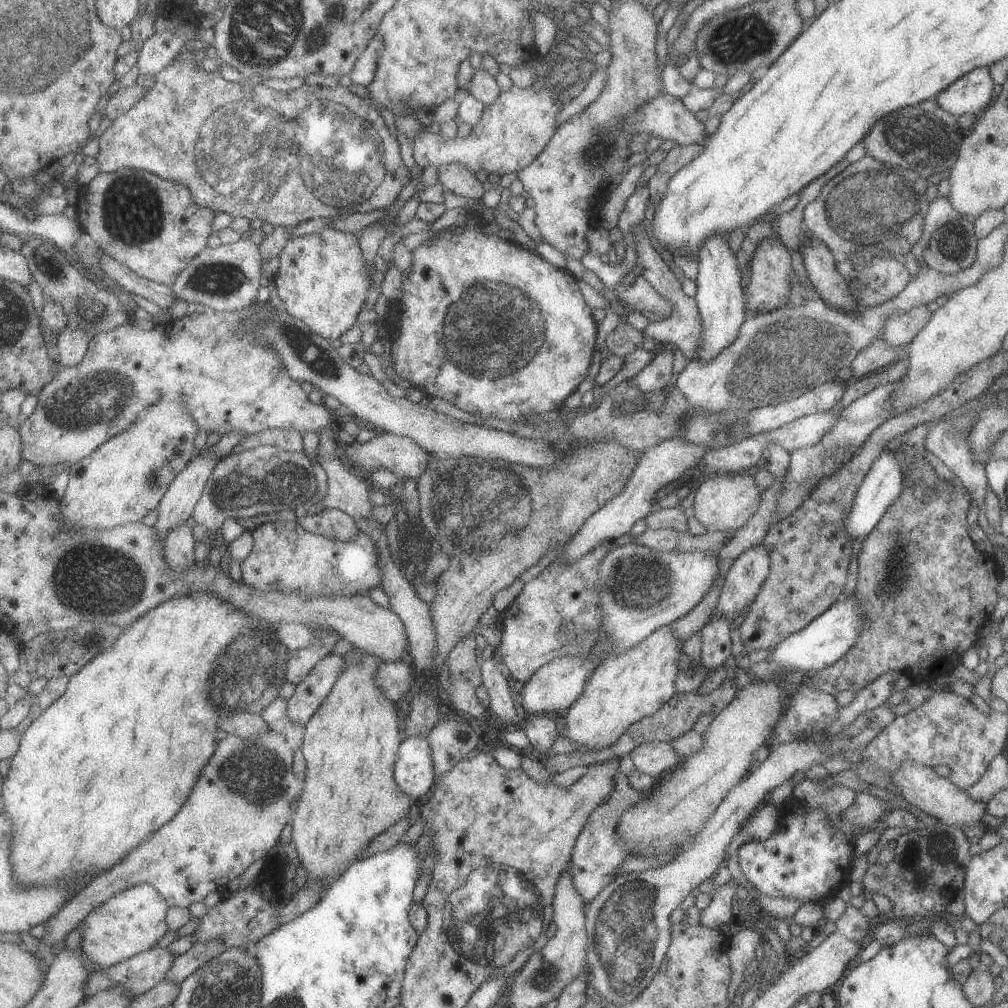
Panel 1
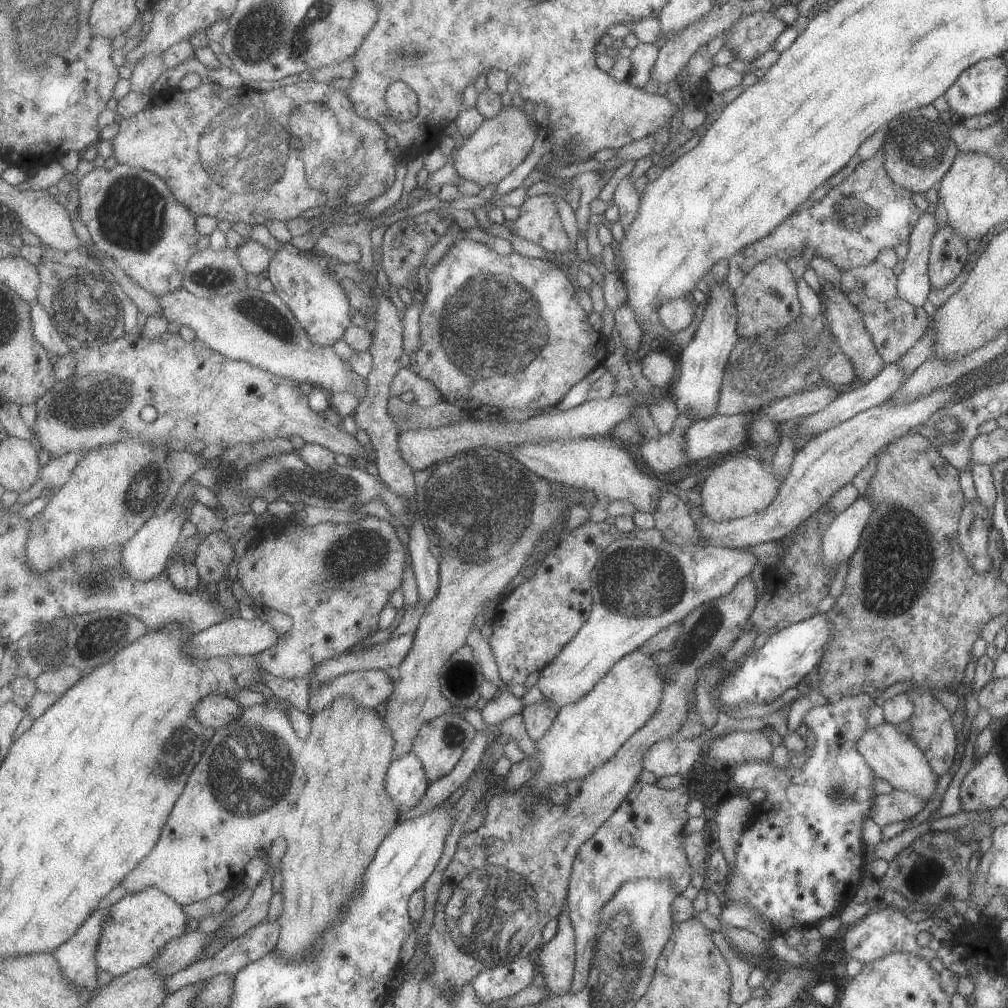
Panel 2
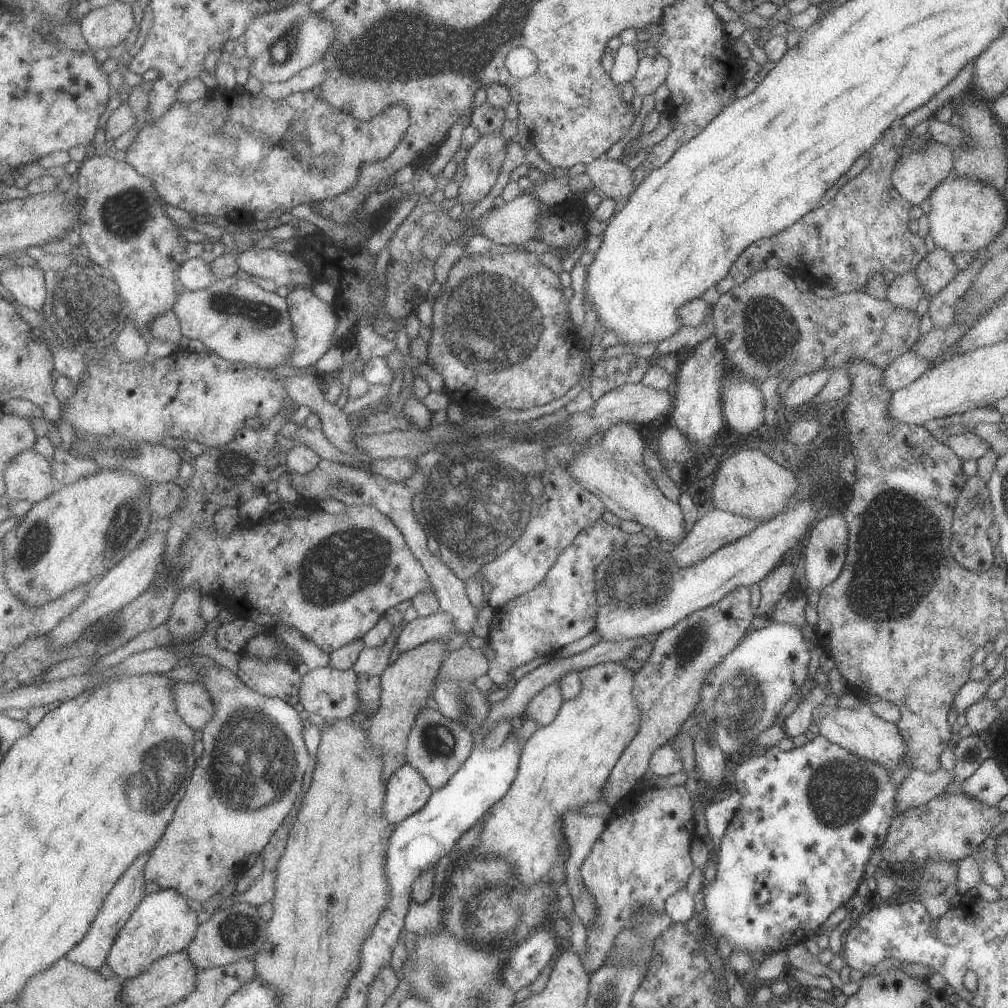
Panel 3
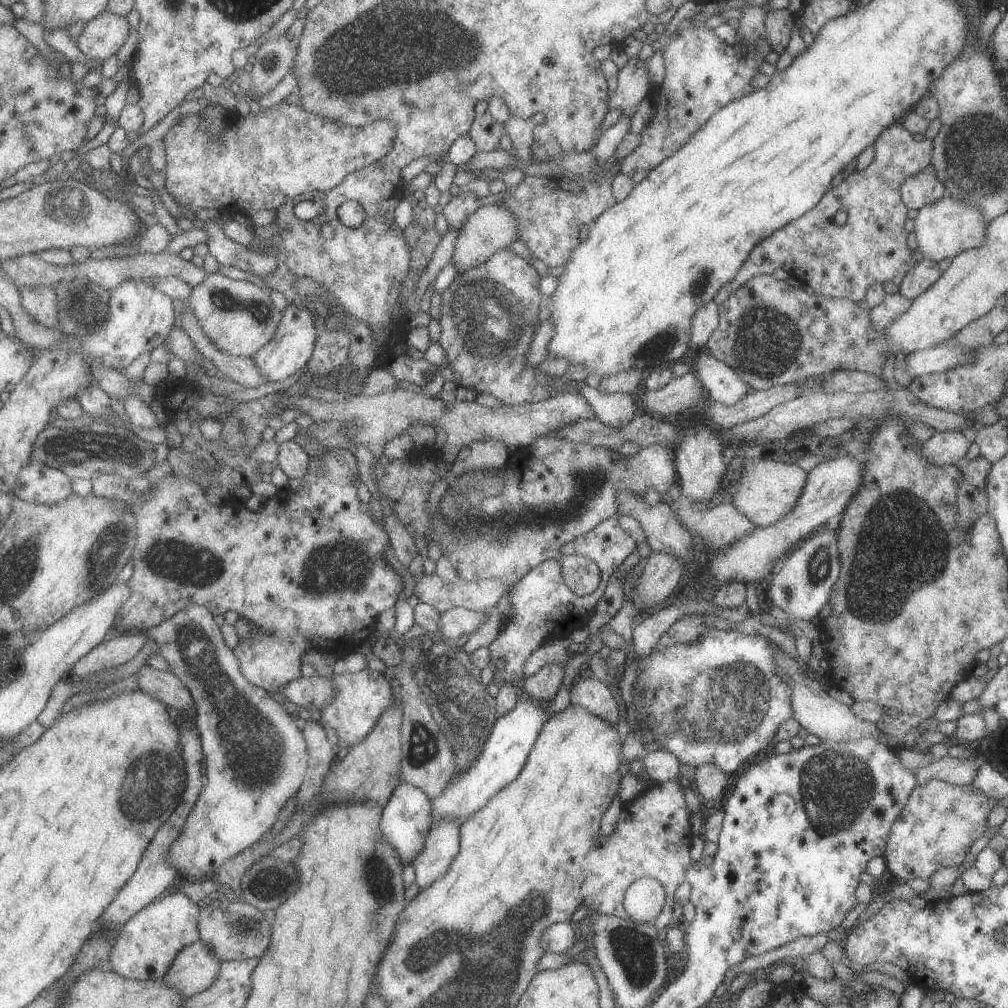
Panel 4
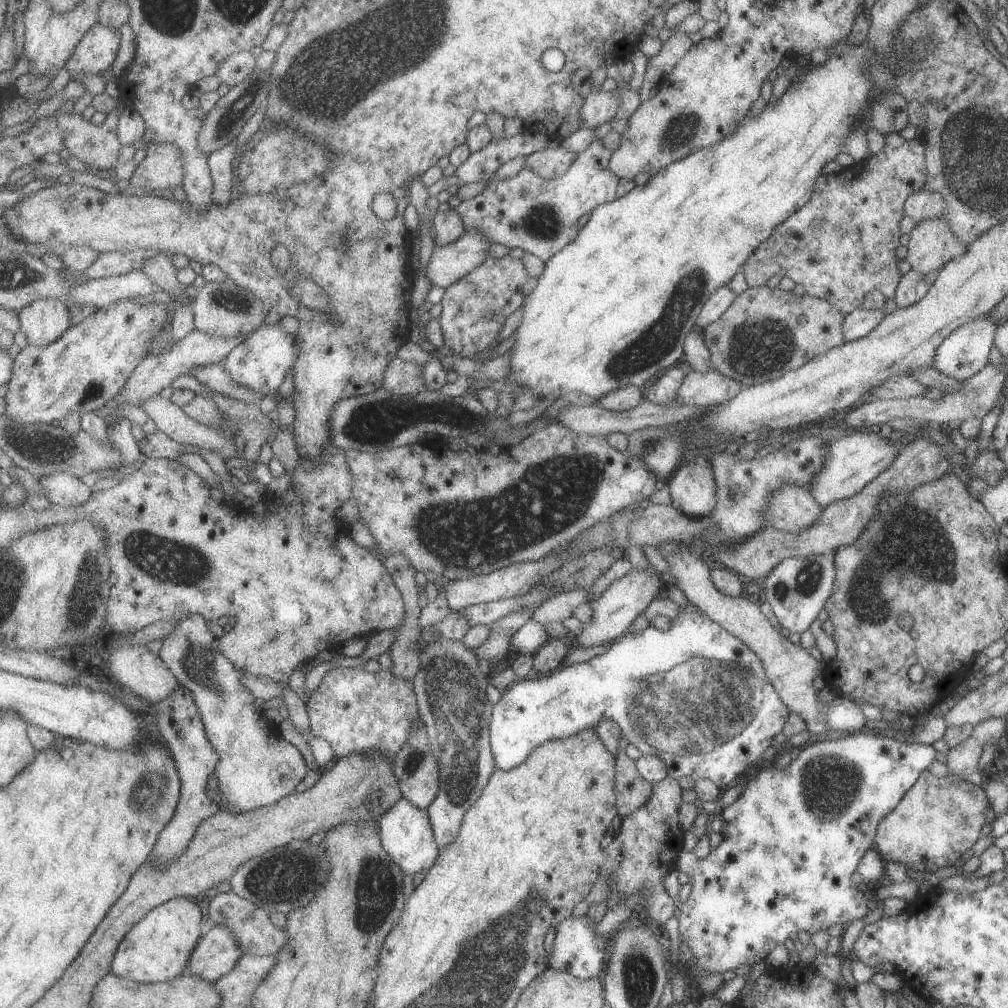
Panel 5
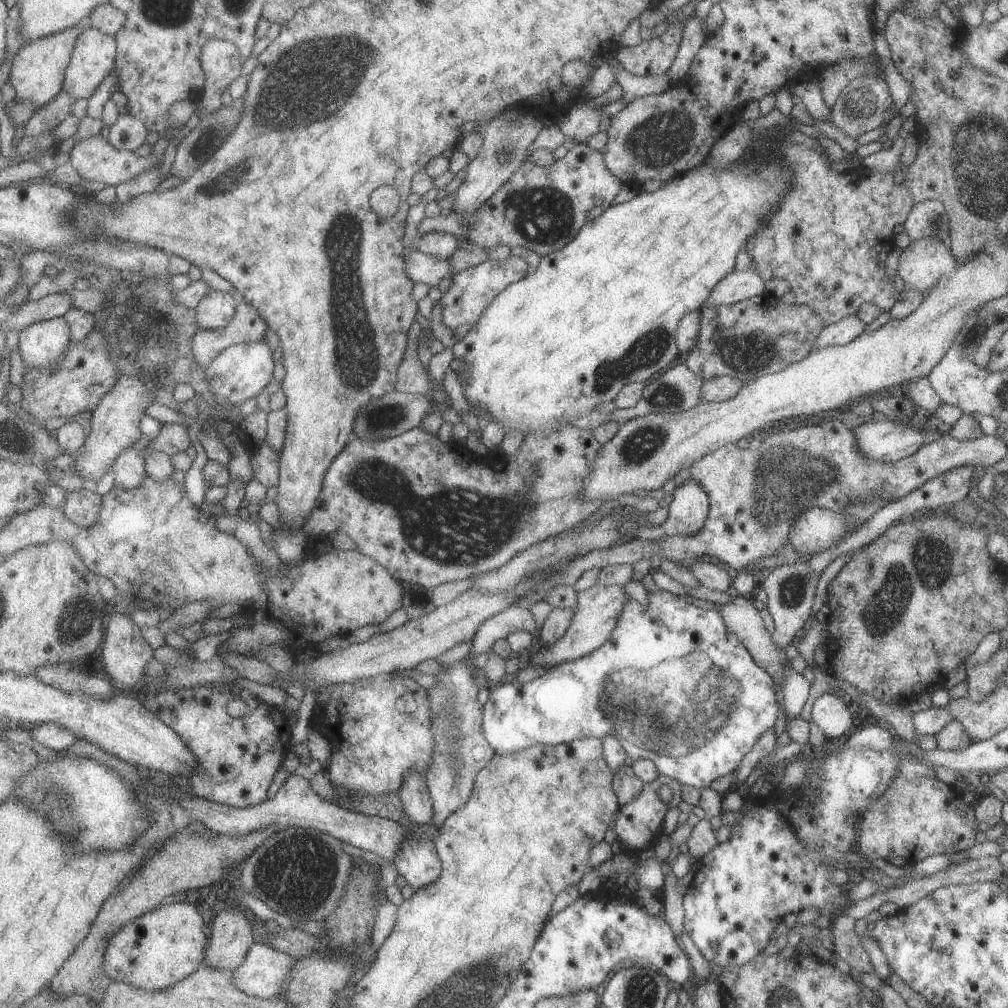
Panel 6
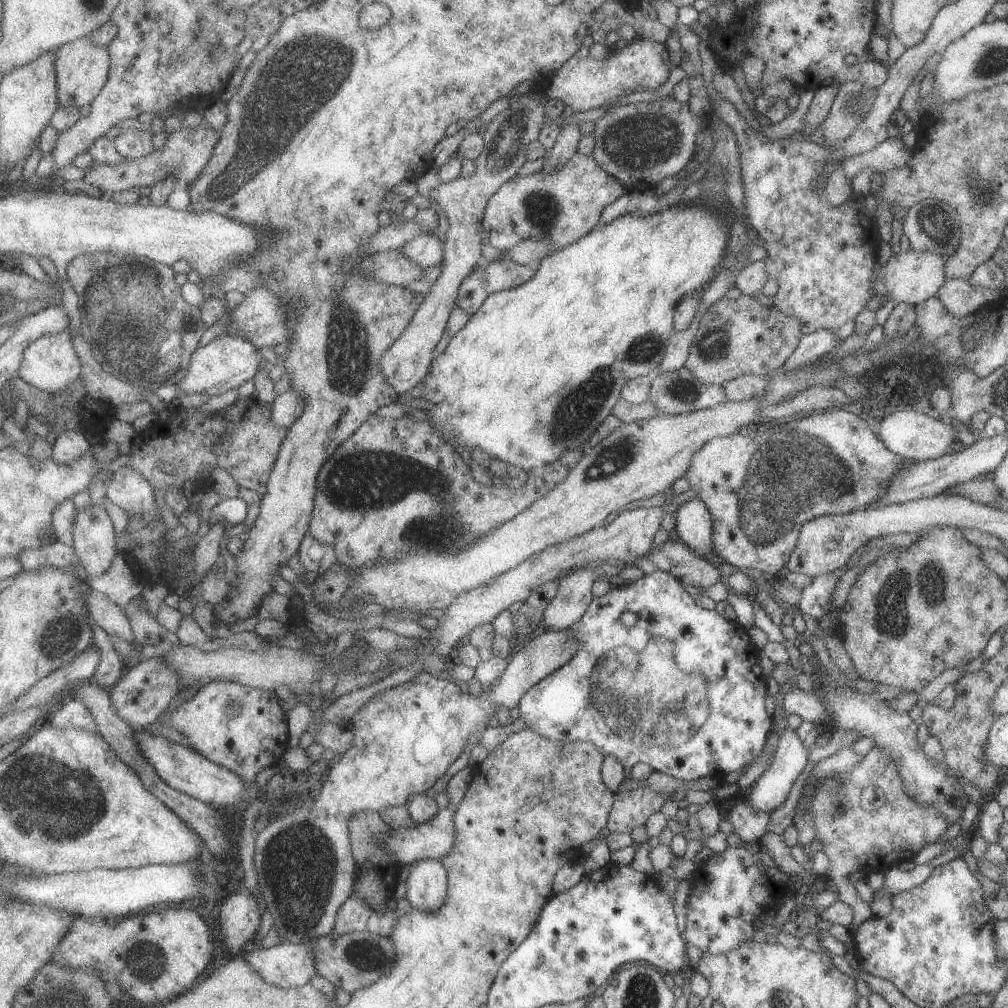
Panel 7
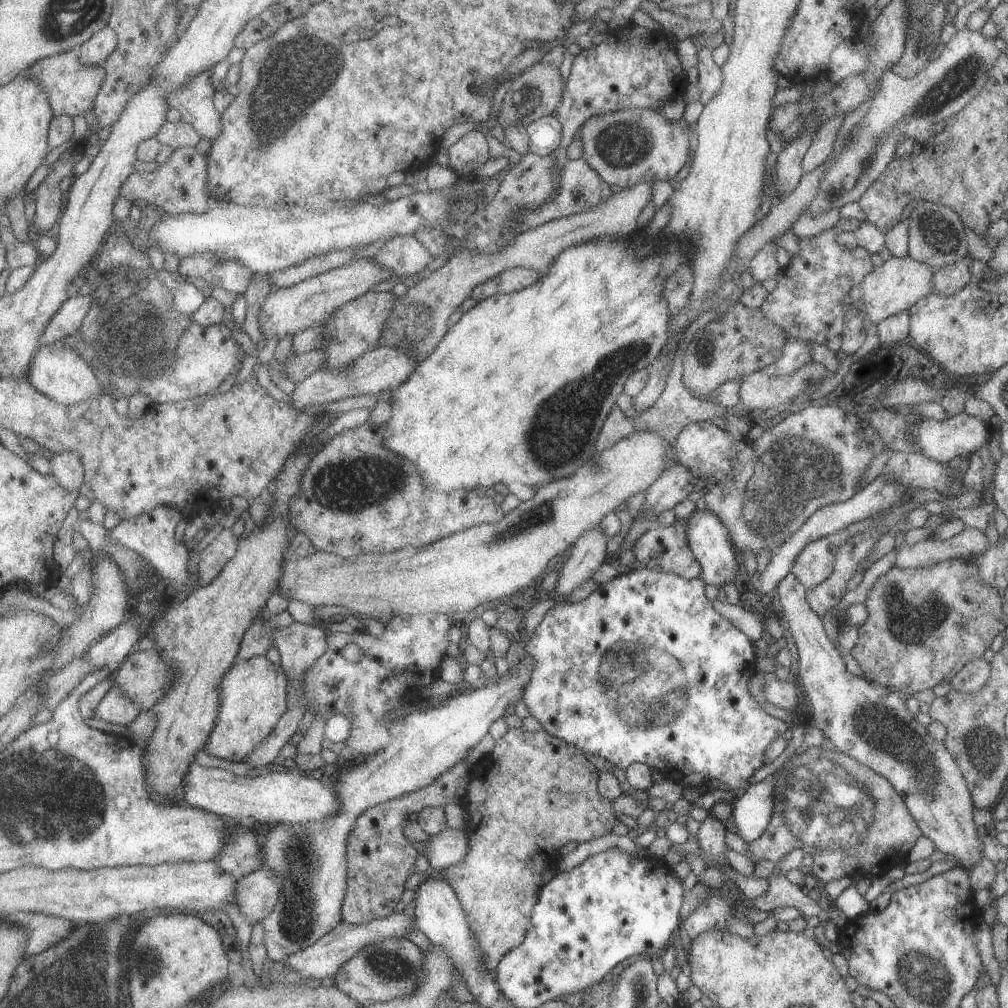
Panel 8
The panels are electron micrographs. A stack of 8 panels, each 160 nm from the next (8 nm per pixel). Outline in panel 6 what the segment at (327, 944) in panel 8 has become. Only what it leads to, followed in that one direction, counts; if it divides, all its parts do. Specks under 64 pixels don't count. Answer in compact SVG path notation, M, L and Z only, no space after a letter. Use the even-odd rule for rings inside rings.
M255 942L247 953L246 961L234 970L233 982L243 992L254 997L270 999L280 996L295 961L288 954Z

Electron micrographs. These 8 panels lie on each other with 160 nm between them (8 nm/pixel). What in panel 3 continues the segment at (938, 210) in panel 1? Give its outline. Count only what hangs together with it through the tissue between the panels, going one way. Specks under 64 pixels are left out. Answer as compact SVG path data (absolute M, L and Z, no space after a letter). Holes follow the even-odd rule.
M914 269L895 275L886 288L886 299L889 302L908 309L914 309L923 295L923 287L918 283Z

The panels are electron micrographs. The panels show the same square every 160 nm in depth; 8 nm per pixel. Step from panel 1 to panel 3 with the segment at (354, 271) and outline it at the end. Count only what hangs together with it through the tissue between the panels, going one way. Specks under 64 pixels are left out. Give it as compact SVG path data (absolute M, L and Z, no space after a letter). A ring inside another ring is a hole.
M293 287L287 293L285 299L289 304L291 330L294 332L294 343L296 344L294 352L290 355L286 364L307 368L307 364L313 364L327 352L329 342L333 338L333 330L337 328L339 318L335 315L333 306L317 298L309 287Z

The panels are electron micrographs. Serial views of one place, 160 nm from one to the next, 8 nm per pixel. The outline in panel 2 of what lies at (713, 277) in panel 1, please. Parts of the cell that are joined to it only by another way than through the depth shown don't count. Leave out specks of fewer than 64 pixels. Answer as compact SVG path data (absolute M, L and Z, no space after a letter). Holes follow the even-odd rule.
M711 272L706 274L704 281L707 284L707 291L702 319L697 325L693 337L680 352L675 386L668 388L678 412L686 413L689 411L696 416L696 420L711 416L716 412L715 405L718 402L718 390L722 381L723 367L733 345L739 338L736 331L737 311L734 289L728 285L725 279L721 282L715 282Z

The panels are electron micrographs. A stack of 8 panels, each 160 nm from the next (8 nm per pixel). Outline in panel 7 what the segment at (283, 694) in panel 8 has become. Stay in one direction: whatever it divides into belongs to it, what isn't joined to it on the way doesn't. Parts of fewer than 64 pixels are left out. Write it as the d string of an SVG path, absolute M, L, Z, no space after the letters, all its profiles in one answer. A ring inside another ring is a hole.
M212 680L178 707L162 712L158 722L161 722L163 727L176 729L187 738L191 747L215 764L232 770L248 785L253 785L257 782L261 770L277 764L277 760L271 758L277 758L277 748L283 748L287 742L282 704L274 692L231 681ZM235 701L241 703L243 714L231 718L228 708Z

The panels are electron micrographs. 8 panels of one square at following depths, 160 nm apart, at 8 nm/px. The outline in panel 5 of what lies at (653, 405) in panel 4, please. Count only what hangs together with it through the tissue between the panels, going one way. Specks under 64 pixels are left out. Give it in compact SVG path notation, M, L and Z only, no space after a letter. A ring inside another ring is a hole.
M709 370L706 373L689 371L680 380L678 387L676 388L674 402L678 405L697 405L702 407L717 405L735 398L735 395L738 395L742 388L743 386L740 383L725 375L719 374L715 370Z

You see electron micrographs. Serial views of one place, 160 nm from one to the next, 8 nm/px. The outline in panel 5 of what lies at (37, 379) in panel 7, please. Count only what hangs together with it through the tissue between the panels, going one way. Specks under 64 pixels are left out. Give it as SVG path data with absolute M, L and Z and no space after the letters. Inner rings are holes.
M39 299L18 311L22 331L31 345L47 346L61 338L72 327L66 300Z

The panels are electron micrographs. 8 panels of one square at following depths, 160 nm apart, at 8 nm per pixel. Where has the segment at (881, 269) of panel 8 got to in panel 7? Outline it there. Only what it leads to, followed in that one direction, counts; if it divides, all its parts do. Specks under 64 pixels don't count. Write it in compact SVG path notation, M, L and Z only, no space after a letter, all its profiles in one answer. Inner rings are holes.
M911 248L893 252L883 264L877 283L883 284L886 298L892 298L895 304L904 302L916 305L935 296L937 289L945 282L944 259L934 252L916 251Z

